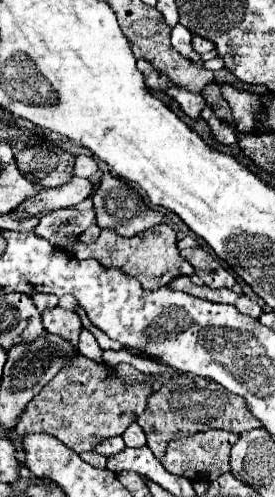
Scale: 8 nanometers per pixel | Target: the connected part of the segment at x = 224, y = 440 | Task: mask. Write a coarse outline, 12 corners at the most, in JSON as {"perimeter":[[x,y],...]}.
{"perimeter":[[211,429],[167,445],[161,463],[191,481],[231,469],[235,433]]}

